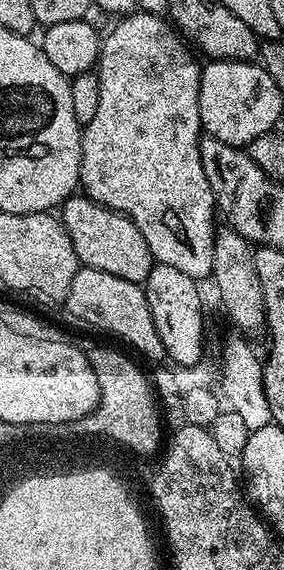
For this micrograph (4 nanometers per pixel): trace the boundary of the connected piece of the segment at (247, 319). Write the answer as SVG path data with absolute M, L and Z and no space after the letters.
M230 228L217 229L210 278L211 281L216 281L216 290L220 293L220 302L224 305L229 320L244 336L253 336L259 330L261 333L266 326L266 304L262 296L262 280L258 280L258 268L254 268L255 255L253 243L247 242L241 234Z

